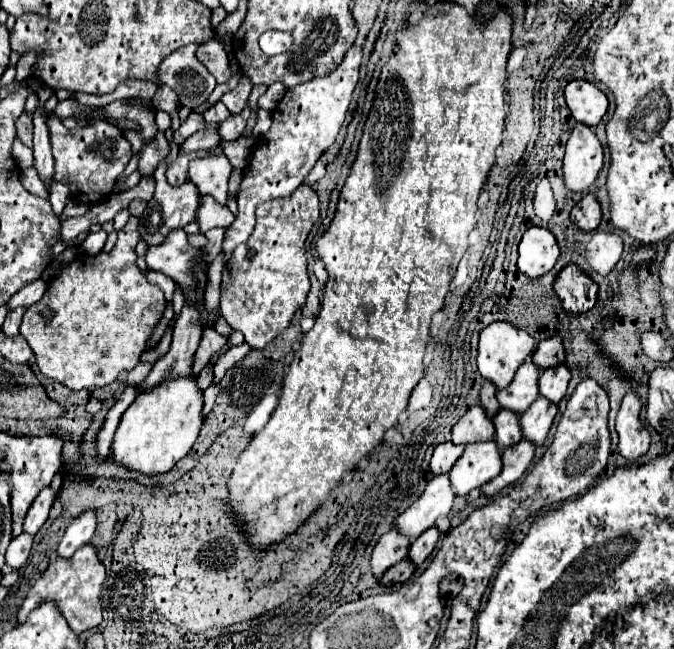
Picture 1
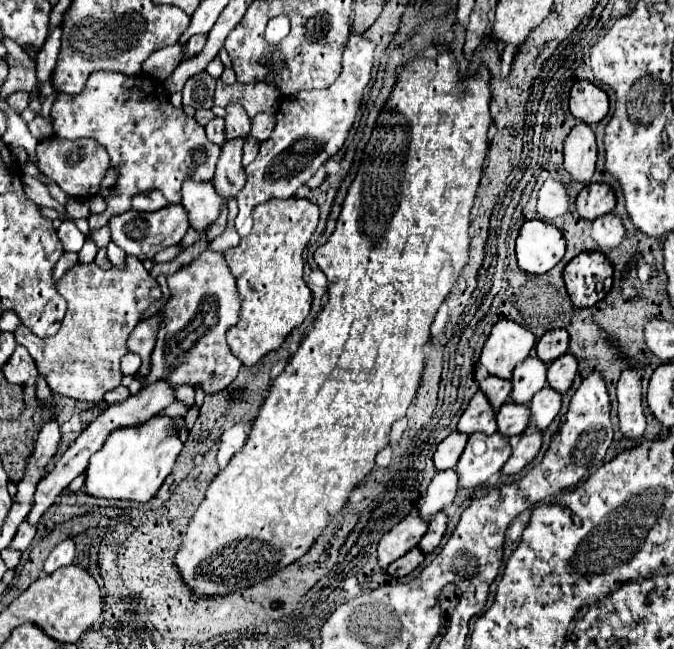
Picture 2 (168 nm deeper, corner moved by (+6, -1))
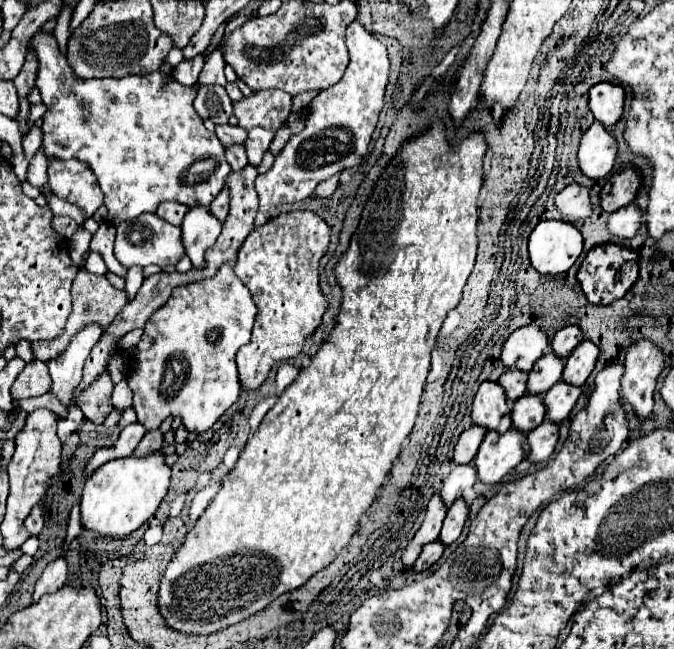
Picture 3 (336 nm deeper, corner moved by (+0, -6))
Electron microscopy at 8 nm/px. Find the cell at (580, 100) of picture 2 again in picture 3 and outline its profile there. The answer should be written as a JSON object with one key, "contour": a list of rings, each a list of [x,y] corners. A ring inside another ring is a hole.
{"contour":[[[598,82],[588,92],[588,106],[602,126],[614,126],[624,110],[624,90],[618,84]]]}

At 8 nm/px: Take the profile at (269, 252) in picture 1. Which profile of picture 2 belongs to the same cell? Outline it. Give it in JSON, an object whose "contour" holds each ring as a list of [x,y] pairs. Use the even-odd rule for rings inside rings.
{"contour":[[[284,199],[284,201],[268,201],[264,205],[258,205],[252,211],[254,227],[248,237],[240,239],[240,245],[234,249],[228,249],[224,253],[226,263],[236,277],[238,293],[242,299],[242,317],[236,327],[228,329],[228,345],[232,349],[232,355],[242,361],[242,365],[252,367],[256,365],[264,355],[270,351],[280,349],[284,339],[292,333],[292,329],[300,327],[304,319],[310,313],[312,305],[312,291],[304,283],[304,249],[308,241],[312,239],[316,227],[318,227],[318,205],[314,205],[308,199]]]}

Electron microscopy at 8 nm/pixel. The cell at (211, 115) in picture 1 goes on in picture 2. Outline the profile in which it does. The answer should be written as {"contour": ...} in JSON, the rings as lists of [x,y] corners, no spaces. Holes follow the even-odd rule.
{"contour":[[[216,117],[212,119],[208,125],[206,125],[206,137],[210,143],[222,147],[226,143],[226,137],[224,137],[224,119]]]}

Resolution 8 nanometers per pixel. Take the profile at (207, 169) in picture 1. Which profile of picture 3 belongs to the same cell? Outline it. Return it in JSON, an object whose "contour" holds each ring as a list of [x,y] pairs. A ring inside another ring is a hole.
{"contour":[[[192,206],[182,224],[182,240],[188,258],[196,268],[204,266],[204,252],[214,246],[220,236],[222,222],[214,218],[208,206]]]}

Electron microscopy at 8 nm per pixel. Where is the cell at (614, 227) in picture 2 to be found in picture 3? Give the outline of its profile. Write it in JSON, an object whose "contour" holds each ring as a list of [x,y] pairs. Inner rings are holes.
{"contour":[[[632,202],[624,208],[620,208],[618,212],[610,214],[608,216],[608,232],[618,238],[618,240],[630,240],[636,236],[638,228],[640,228],[640,222],[642,222],[642,216],[640,216],[640,210],[638,206]]]}

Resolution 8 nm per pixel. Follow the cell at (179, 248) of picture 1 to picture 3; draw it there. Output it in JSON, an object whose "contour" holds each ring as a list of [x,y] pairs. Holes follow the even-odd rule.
{"contour":[[[222,264],[212,278],[174,288],[168,304],[144,326],[126,380],[134,392],[138,422],[156,430],[168,416],[180,416],[190,432],[206,432],[242,392],[234,356],[250,340],[254,316],[252,294],[230,264]]]}

